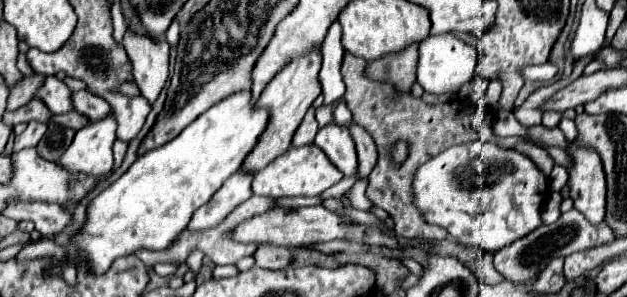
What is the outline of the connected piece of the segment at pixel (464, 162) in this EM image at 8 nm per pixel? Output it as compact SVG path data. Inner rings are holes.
M477 140L451 146L423 164L415 174L413 192L425 222L443 226L463 246L493 254L543 224L541 204L549 192L549 182L517 150Z

